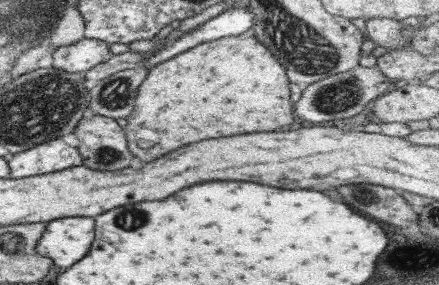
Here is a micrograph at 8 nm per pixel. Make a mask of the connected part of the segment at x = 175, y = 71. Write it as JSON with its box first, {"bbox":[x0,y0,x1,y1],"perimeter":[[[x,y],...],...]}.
{"bbox":[123,36,294,164],"perimeter":[[[225,36],[213,41],[203,42],[149,68],[145,79],[141,81],[140,87],[137,88],[133,109],[125,118],[126,123],[123,128],[127,147],[131,152],[134,164],[147,163],[173,151],[173,149],[177,149],[177,147],[183,147],[187,143],[195,143],[195,141],[201,141],[201,139],[213,139],[213,137],[225,137],[225,135],[237,135],[237,133],[253,133],[253,131],[275,132],[286,129],[287,126],[293,123],[294,104],[289,100],[289,82],[284,69],[285,67],[272,56],[272,53],[269,53],[269,50],[253,36],[243,39],[235,38],[235,36]]]}

